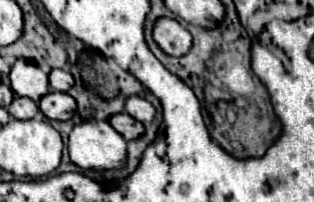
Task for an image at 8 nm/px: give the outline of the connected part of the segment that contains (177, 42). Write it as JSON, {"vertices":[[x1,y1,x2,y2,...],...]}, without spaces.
{"vertices":[[160,18,154,26,154,40,156,44,170,56,182,56,192,46,190,32,172,18]]}

